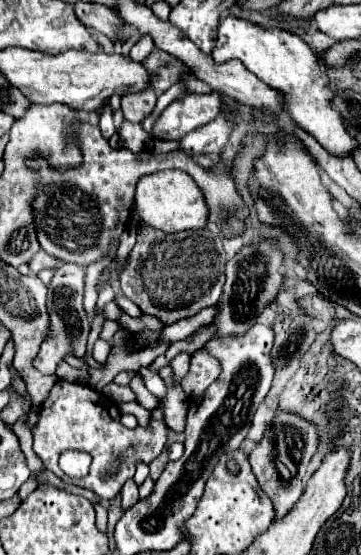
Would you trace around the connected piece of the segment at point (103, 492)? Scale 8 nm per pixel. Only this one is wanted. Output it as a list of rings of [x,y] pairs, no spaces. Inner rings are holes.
[[[57,380],[55,386],[51,388],[51,394],[39,408],[39,418],[37,418],[37,424],[33,426],[33,450],[43,460],[45,468],[55,472],[61,480],[73,482],[87,490],[93,490],[101,500],[111,500],[121,492],[125,480],[133,478],[137,464],[141,464],[141,462],[151,464],[165,450],[167,432],[169,432],[167,424],[163,420],[155,420],[155,418],[151,418],[147,426],[137,426],[135,430],[129,430],[119,422],[119,416],[121,416],[121,412],[117,408],[117,404],[111,402],[109,398],[105,398],[103,394],[95,392],[87,384]],[[67,448],[83,450],[93,456],[91,470],[85,478],[73,480],[61,472],[57,462],[59,462],[61,452]],[[137,452],[139,452],[139,458],[135,458]],[[117,454],[127,456],[127,460],[121,464],[121,472],[111,480],[103,480],[105,470],[113,464]]]

